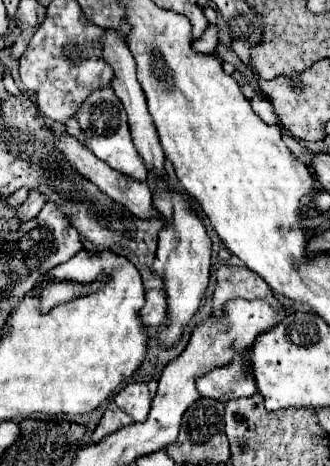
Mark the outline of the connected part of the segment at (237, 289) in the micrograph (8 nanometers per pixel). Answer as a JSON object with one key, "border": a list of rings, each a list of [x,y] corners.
{"border":[[[220,266],[214,292],[214,316],[222,314],[222,306],[228,300],[234,298],[246,298],[246,300],[270,300],[270,304],[280,304],[278,298],[272,294],[268,284],[258,278],[252,270],[240,268],[240,266]]]}

